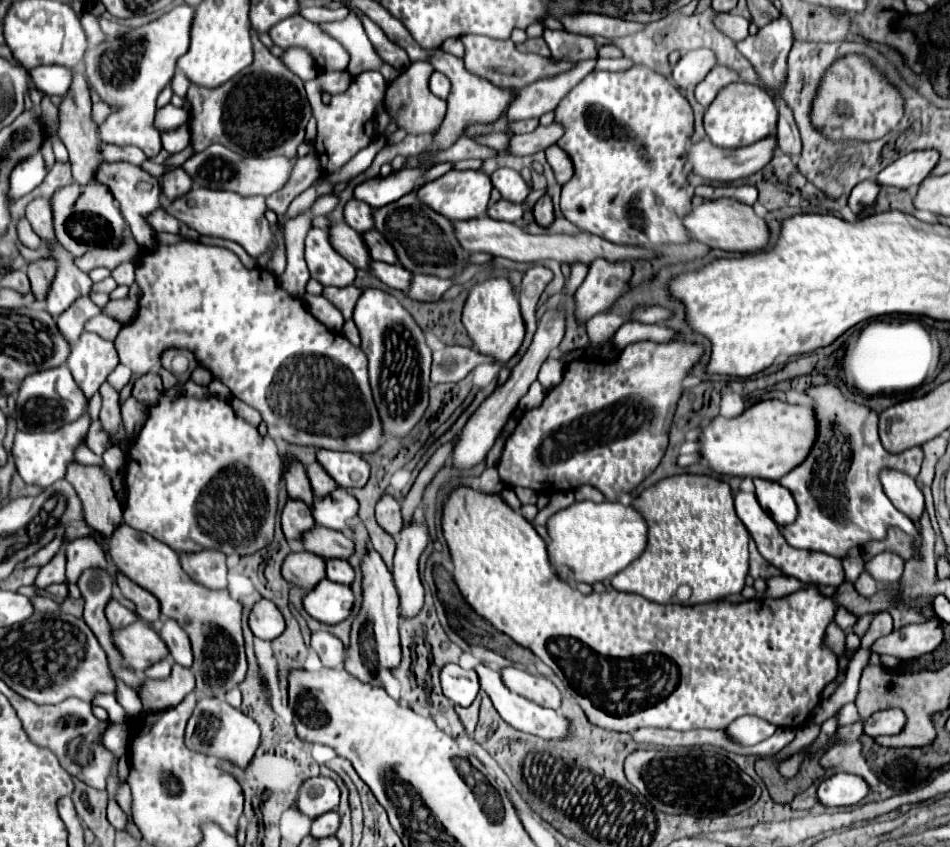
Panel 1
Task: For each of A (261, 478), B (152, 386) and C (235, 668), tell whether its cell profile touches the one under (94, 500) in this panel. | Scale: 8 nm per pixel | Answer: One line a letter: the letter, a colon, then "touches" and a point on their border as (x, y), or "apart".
A: touches (123, 513)
B: apart
C: touches (112, 534)

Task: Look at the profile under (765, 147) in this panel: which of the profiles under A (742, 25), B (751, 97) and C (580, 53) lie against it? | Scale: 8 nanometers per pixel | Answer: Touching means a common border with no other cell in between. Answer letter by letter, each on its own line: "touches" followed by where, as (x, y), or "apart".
A: apart
B: touches (737, 147)
C: apart

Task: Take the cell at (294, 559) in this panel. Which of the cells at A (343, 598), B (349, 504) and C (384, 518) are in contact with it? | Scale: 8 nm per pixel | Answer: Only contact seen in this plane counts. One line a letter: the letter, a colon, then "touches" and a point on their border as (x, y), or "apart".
A: touches (316, 586)
B: apart
C: apart

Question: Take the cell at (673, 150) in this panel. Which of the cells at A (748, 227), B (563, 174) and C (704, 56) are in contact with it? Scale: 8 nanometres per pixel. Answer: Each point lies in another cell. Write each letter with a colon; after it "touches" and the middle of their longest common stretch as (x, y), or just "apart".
A: touches (684, 226)
B: touches (570, 159)
C: touches (675, 85)

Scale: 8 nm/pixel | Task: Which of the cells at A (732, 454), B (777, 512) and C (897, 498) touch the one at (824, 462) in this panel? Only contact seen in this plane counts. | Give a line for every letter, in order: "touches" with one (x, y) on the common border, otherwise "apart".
A: touches (809, 449)
B: touches (794, 501)
C: touches (886, 494)

